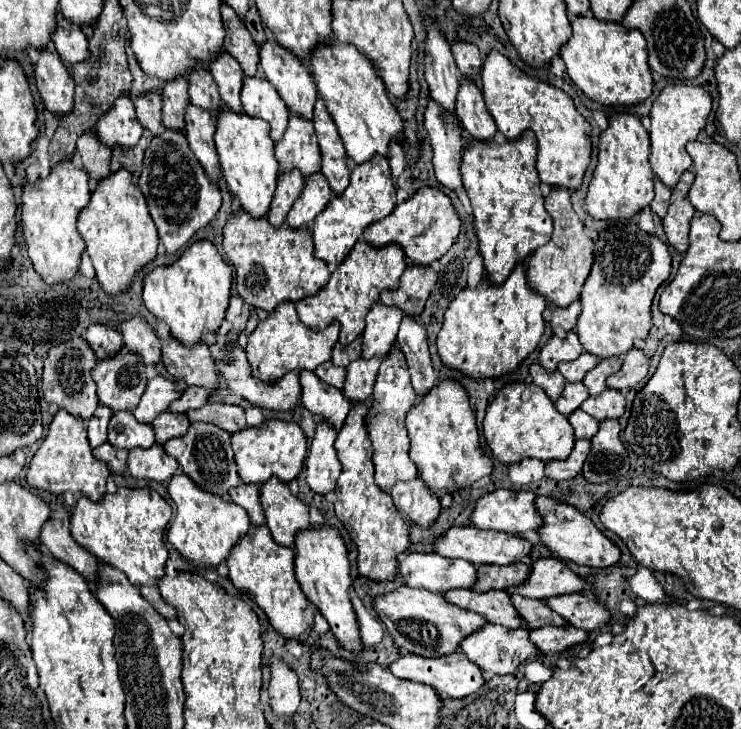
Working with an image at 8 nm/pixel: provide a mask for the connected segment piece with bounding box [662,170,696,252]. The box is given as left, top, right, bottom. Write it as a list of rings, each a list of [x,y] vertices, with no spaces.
[[[686,170],[678,184],[672,188],[672,198],[666,216],[662,218],[662,226],[668,238],[668,244],[672,244],[678,252],[688,250],[688,230],[690,230],[690,220],[696,214],[692,204],[688,202],[688,190],[694,180],[694,172]]]

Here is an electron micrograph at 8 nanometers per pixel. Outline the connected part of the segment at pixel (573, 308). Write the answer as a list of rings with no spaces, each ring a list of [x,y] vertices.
[[[576,300],[568,308],[550,308],[550,314],[552,314],[550,326],[552,326],[554,334],[558,334],[560,338],[564,338],[566,332],[572,330],[574,324],[576,324],[576,318],[580,314],[580,302]]]

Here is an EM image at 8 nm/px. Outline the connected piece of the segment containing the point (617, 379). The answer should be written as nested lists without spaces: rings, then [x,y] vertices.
[[[634,346],[624,356],[620,372],[608,376],[606,384],[608,384],[608,388],[616,388],[620,392],[626,392],[628,388],[632,388],[638,382],[642,382],[642,378],[646,376],[646,372],[648,372],[648,358],[644,356],[644,352],[640,348]]]

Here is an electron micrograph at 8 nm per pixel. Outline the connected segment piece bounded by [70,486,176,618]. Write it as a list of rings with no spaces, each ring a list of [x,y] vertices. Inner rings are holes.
[[[122,486],[114,494],[104,494],[102,500],[98,500],[98,502],[88,500],[88,496],[80,496],[76,506],[72,508],[70,532],[72,532],[72,538],[80,546],[84,546],[88,552],[92,552],[94,556],[102,558],[104,562],[110,562],[120,572],[124,572],[128,576],[128,580],[136,588],[140,588],[140,594],[156,608],[156,612],[160,612],[164,618],[176,618],[174,608],[168,606],[158,592],[158,580],[164,576],[164,564],[168,560],[168,550],[164,544],[164,530],[166,530],[170,518],[172,518],[172,506],[164,498],[160,498],[154,490]]]

